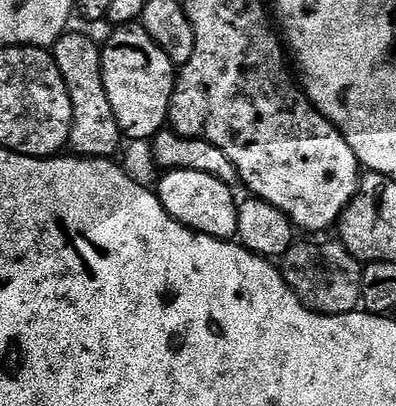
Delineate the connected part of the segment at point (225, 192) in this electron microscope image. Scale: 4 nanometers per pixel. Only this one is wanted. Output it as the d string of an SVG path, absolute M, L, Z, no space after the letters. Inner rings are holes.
M170 170L158 182L158 197L168 215L181 222L183 226L195 230L197 234L205 234L211 238L225 240L236 238L238 198L235 198L232 193L234 193L233 187L227 186L222 180L206 172Z

